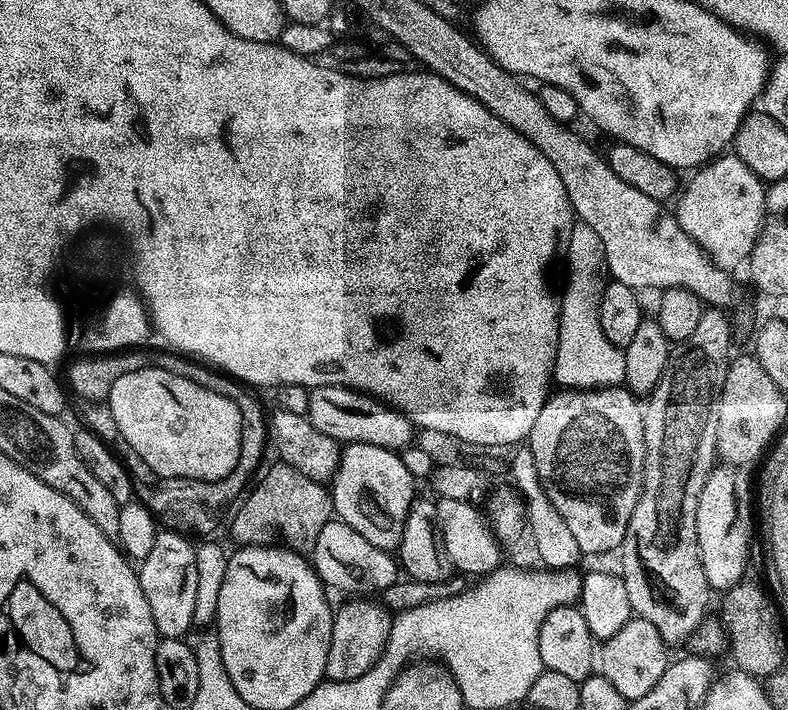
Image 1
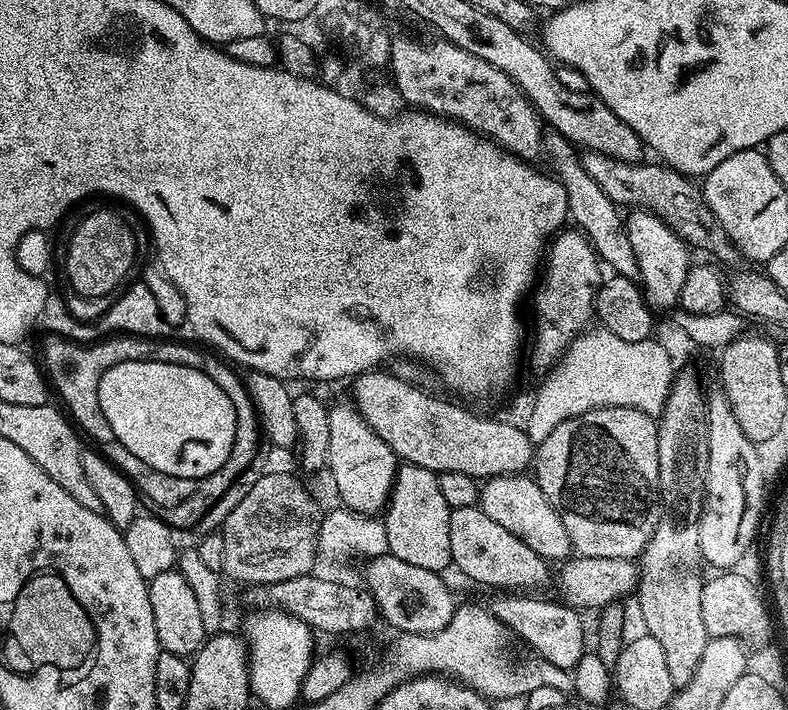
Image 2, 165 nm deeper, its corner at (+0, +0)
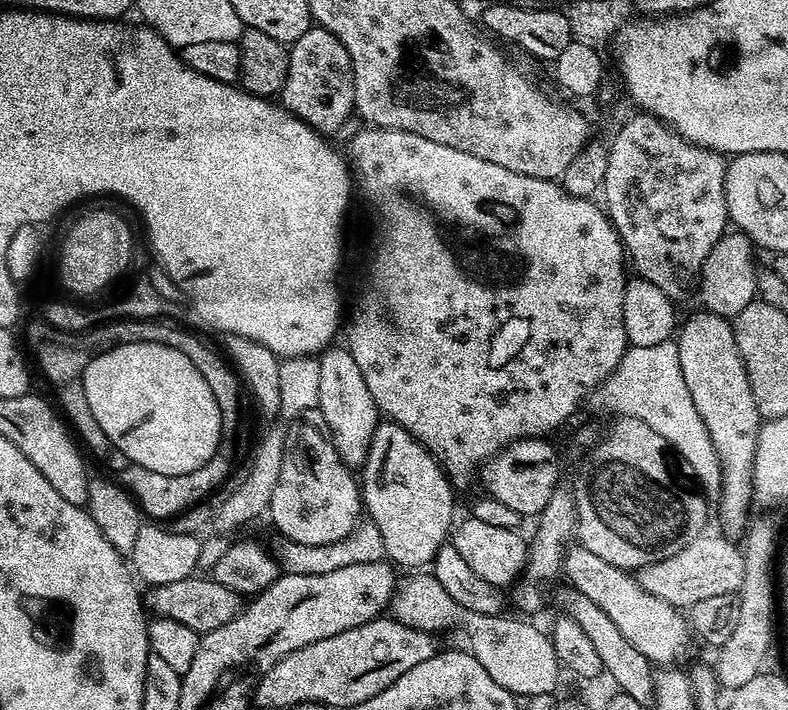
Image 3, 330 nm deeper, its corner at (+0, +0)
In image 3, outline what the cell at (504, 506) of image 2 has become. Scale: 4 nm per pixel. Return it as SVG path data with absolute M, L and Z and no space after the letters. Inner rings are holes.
M579 546L569 547L564 554L563 575L568 576L567 583L573 588L577 588L594 606L599 606L601 610L606 610L606 615L610 617L610 622L626 634L626 642L634 646L634 650L640 651L644 657L652 661L656 666L672 666L688 652L688 636L690 640L690 625L686 619L685 613L679 608L670 606L670 602L662 602L662 598L654 598L654 594L646 594L642 586L637 582L635 575L631 571L610 566L610 562L605 562L603 558L598 558L598 554L593 554L591 550L586 550Z

